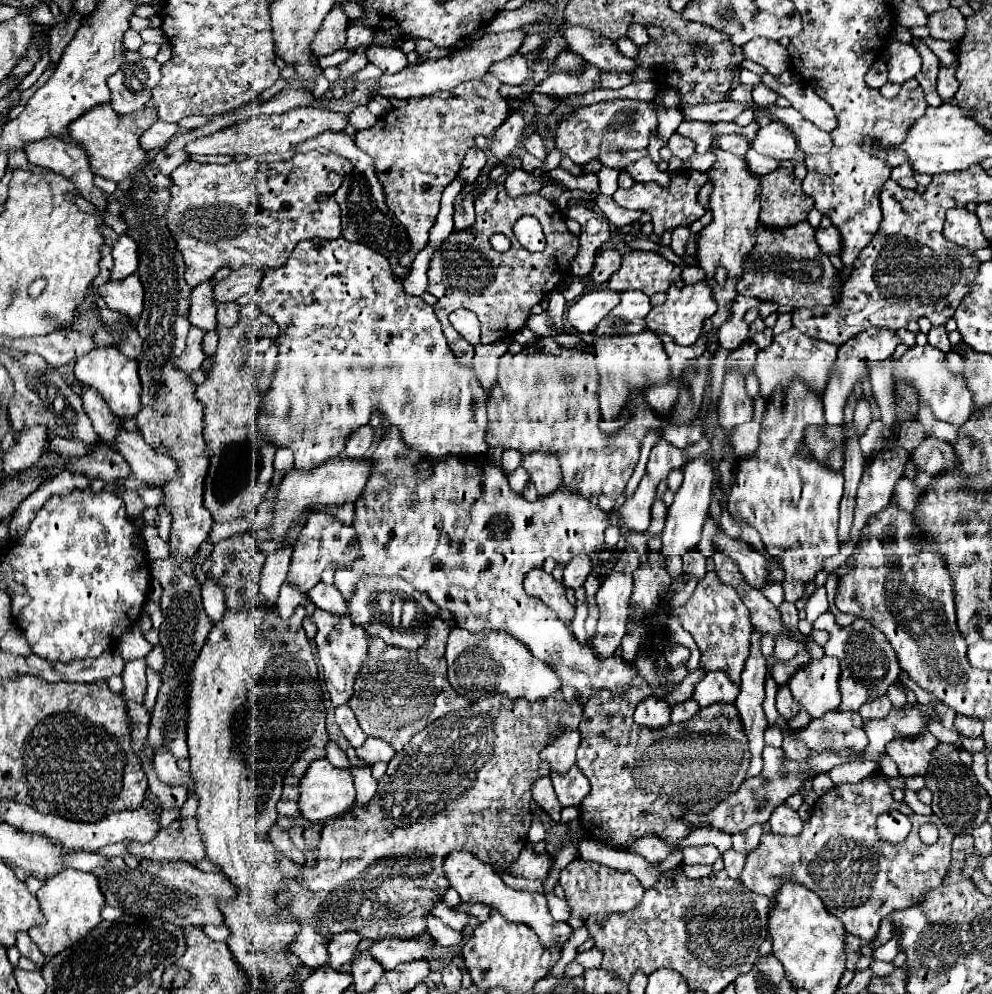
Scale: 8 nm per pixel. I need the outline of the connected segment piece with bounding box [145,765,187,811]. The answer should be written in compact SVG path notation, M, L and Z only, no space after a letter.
M153 765L145 767L145 773L147 773L147 779L149 779L149 791L161 801L161 809L169 811L169 809L183 807L183 803L187 799L187 789L185 787L169 787L169 785L163 785L155 777L155 773L153 773Z

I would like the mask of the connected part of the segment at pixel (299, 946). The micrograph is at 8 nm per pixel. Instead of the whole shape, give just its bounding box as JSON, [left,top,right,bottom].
[287,927,327,969]

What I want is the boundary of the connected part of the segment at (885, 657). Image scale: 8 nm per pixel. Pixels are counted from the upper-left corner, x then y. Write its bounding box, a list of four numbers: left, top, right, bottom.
[823,619,899,711]

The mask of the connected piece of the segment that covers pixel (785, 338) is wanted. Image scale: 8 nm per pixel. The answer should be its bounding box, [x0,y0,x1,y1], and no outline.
[755,327,837,397]

